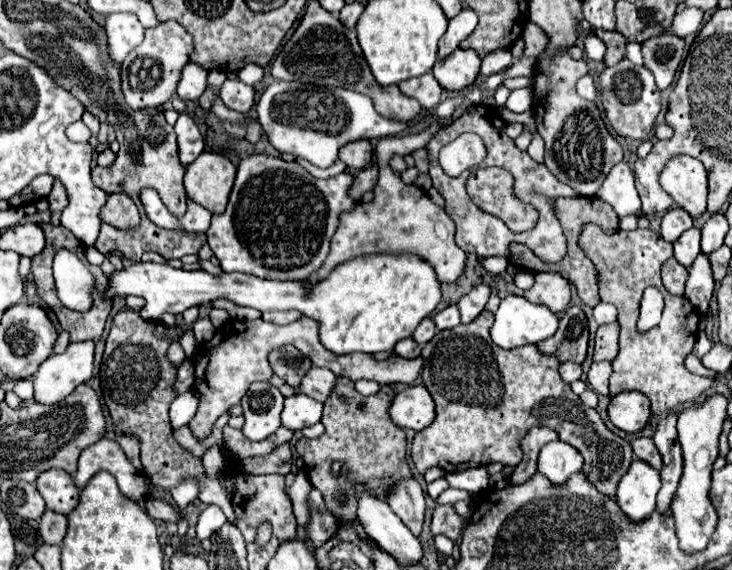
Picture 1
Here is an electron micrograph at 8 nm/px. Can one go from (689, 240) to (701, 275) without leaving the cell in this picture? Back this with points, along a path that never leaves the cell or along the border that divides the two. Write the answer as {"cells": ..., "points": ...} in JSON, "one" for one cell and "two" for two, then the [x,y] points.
{"cells":"two","points":[[688,269],[691,267],[691,264],[693,264],[693,262],[697,259],[697,256],[702,253]]}

